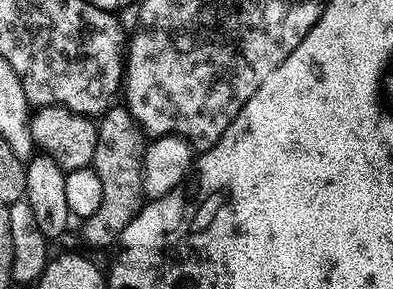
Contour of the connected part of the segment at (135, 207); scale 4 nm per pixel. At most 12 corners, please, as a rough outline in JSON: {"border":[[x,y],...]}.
{"border":[[109,106],[91,167],[102,205],[83,219],[92,246],[115,247],[146,201],[146,135]]}

